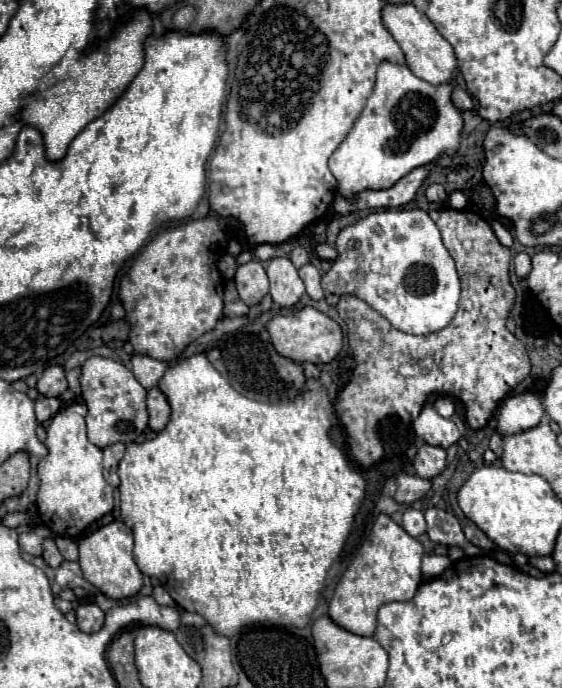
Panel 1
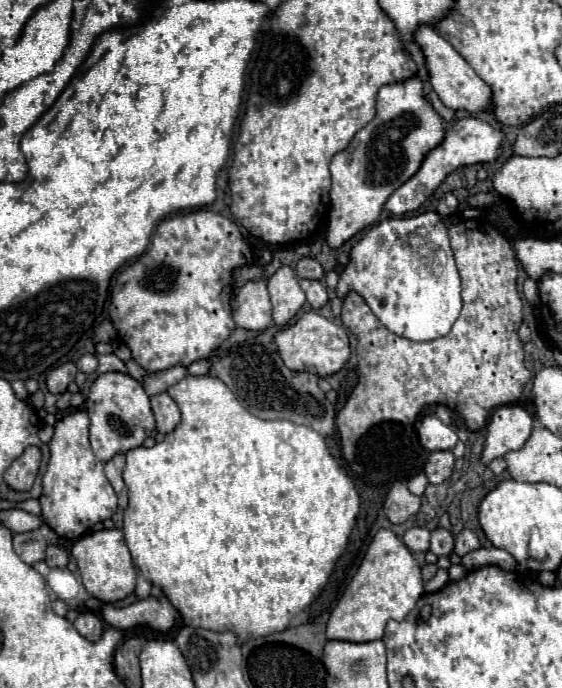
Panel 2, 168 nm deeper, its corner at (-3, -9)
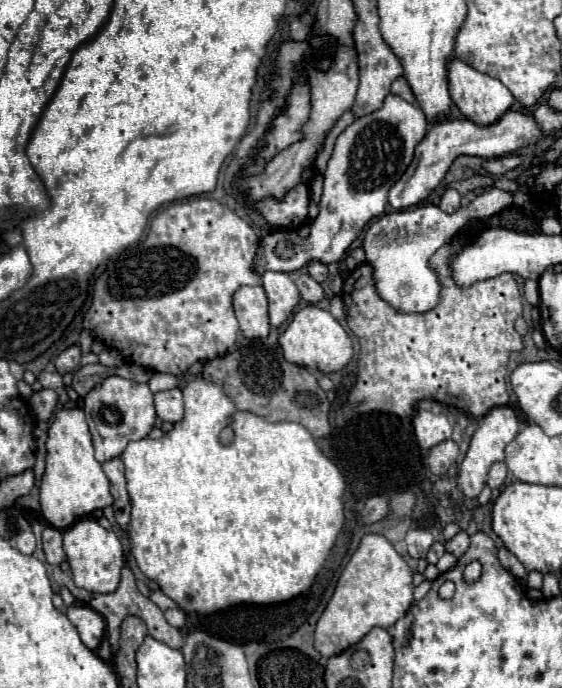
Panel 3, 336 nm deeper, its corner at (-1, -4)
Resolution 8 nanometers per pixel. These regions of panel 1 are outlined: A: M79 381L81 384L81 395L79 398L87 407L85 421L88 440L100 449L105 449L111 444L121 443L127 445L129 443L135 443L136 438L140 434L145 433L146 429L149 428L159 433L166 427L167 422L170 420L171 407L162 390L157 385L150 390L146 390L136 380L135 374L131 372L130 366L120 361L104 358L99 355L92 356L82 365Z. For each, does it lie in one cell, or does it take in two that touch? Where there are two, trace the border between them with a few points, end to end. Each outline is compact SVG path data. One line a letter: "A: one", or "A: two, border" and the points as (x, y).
A: two, border (147, 390), (146, 410), (148, 414), (148, 427)

